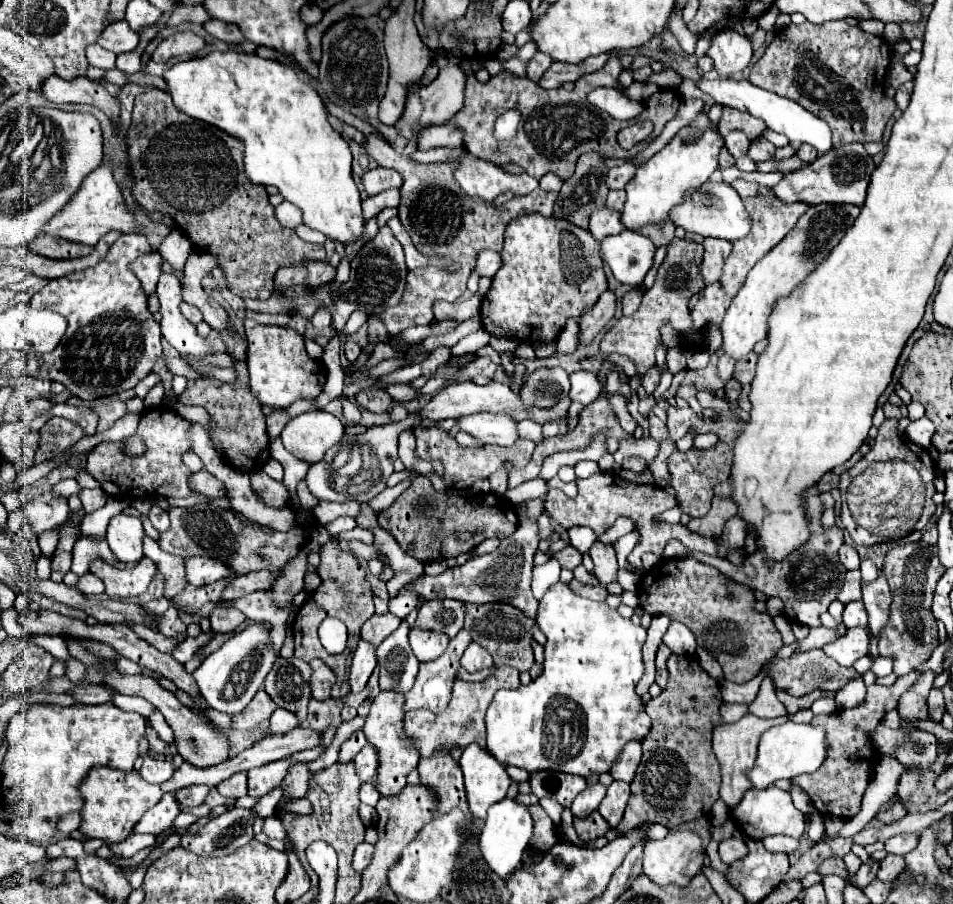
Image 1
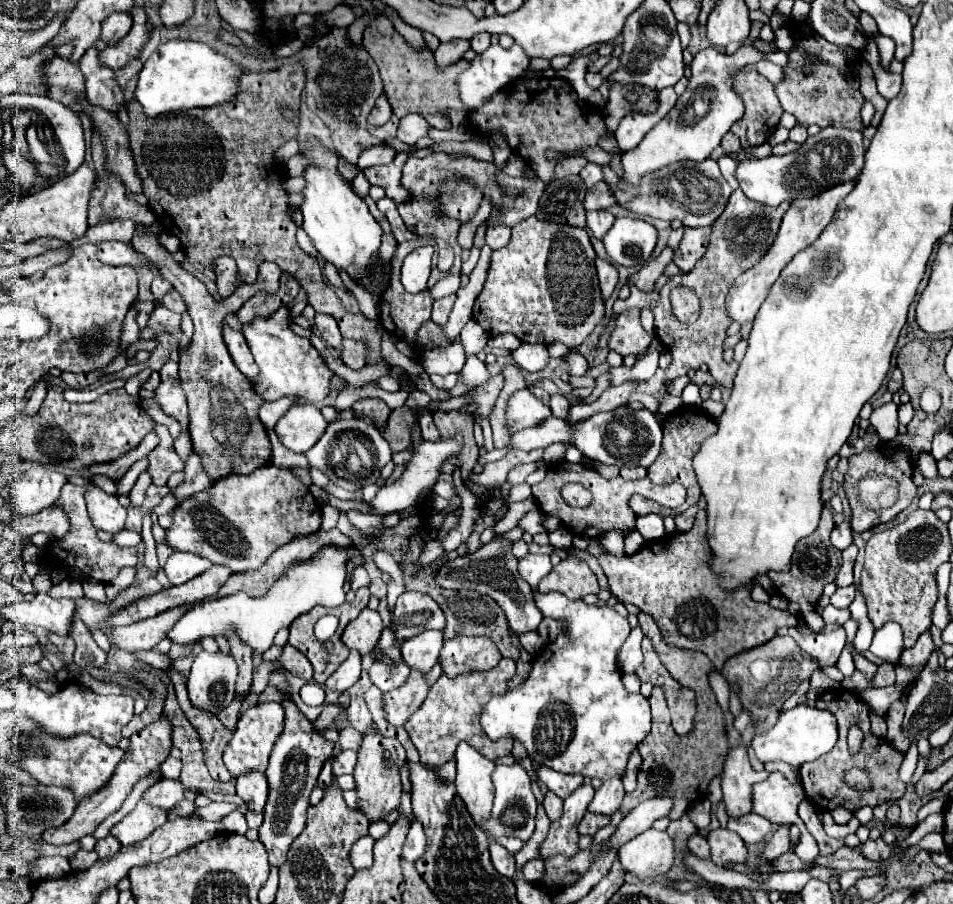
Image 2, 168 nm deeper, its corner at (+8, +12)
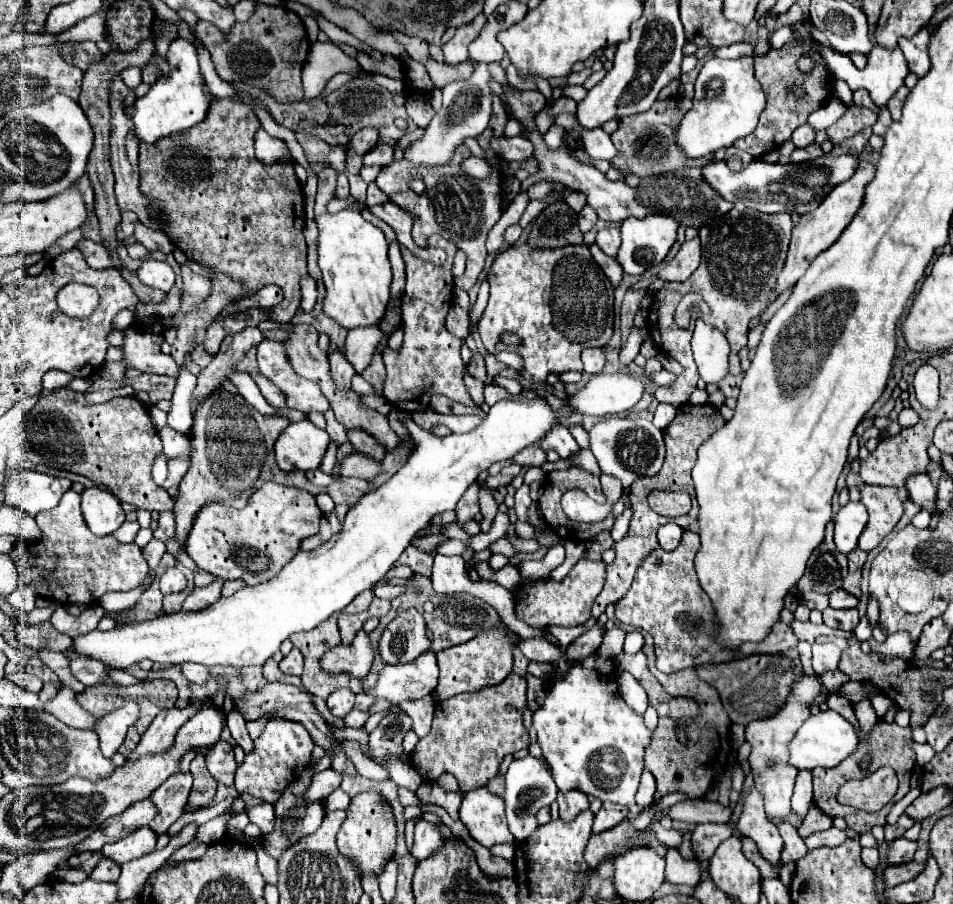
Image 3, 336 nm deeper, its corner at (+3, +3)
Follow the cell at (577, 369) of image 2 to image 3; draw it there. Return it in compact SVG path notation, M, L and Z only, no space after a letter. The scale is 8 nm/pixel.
M585 349L581 353L581 361L583 361L585 373L595 375L595 373L601 373L605 367L605 353L603 349Z

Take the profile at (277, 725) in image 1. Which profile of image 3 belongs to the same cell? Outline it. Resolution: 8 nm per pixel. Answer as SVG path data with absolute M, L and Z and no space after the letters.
M269 721L263 735L255 741L255 751L245 755L243 765L237 767L237 775L235 775L235 787L237 791L255 795L267 803L275 803L283 789L303 771L303 765L307 765L307 761L311 761L311 751L313 751L315 743L311 741L311 735L307 733L307 729L303 729L303 725L293 723L293 721Z

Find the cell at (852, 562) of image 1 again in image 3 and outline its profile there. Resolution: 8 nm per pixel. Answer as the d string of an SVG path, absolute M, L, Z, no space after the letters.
M849 501L835 515L835 545L841 553L849 553L857 547L857 539L867 525L867 509L861 501Z

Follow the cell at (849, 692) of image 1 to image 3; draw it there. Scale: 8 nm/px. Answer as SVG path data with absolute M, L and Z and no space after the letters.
M893 633L882 644L871 637L868 639L868 643L872 652L883 653L887 657L907 659L907 661L915 659L915 641L911 641L909 633Z

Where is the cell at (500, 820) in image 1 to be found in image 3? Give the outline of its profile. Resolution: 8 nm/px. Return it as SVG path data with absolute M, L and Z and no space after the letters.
M527 755L523 759L515 759L507 773L505 773L505 807L507 807L507 821L509 829L515 835L515 839L521 843L525 841L535 829L537 821L535 815L541 807L547 807L555 801L559 789L551 777L551 771L547 769L547 763L543 759L537 759L533 755Z

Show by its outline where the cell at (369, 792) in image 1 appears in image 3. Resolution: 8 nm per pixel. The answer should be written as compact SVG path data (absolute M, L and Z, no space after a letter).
M337 789L337 791L333 791L327 799L323 799L323 809L325 809L325 813L337 811L337 809L347 809L349 801L351 801L349 795L343 793L341 789Z

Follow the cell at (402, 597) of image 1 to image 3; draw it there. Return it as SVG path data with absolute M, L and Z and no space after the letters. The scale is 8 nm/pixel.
M473 483L473 485L465 491L465 495L459 499L455 513L457 513L457 517L459 517L461 523L473 519L475 513L479 513L479 485L477 485L477 483Z

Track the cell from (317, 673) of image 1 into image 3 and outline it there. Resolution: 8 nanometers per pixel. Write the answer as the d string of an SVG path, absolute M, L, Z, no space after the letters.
M293 647L289 655L283 657L283 661L279 663L279 669L283 673L291 673L291 675L301 675L303 673L303 655Z

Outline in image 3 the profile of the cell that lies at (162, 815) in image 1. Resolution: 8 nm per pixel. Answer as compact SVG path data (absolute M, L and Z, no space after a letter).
M141 827L127 837L119 839L117 843L109 843L101 849L101 855L115 861L117 865L123 865L127 861L139 859L143 855L149 855L155 851L155 841L157 835L149 827Z

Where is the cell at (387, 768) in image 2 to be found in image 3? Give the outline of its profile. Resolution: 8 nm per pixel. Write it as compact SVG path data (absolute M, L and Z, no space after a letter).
M369 791L359 793L351 799L351 805L347 807L347 817L337 833L337 849L345 853L351 861L355 861L359 875L381 875L387 861L395 855L395 817L391 805L383 799L381 793Z

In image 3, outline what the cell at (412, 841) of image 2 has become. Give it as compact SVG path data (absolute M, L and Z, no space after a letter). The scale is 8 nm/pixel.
M423 817L415 819L415 843L413 843L413 857L423 861L427 859L431 853L435 853L435 849L441 849L445 837L441 835L439 827L435 823L425 821Z

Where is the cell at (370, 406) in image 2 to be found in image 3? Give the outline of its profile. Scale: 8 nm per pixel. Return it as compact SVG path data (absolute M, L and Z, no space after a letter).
M351 429L351 433L347 433L347 435L349 435L349 443L353 445L353 449L359 449L359 453L371 453L371 457L375 457L375 461L383 461L383 457L385 457L383 445L379 445L369 433Z

